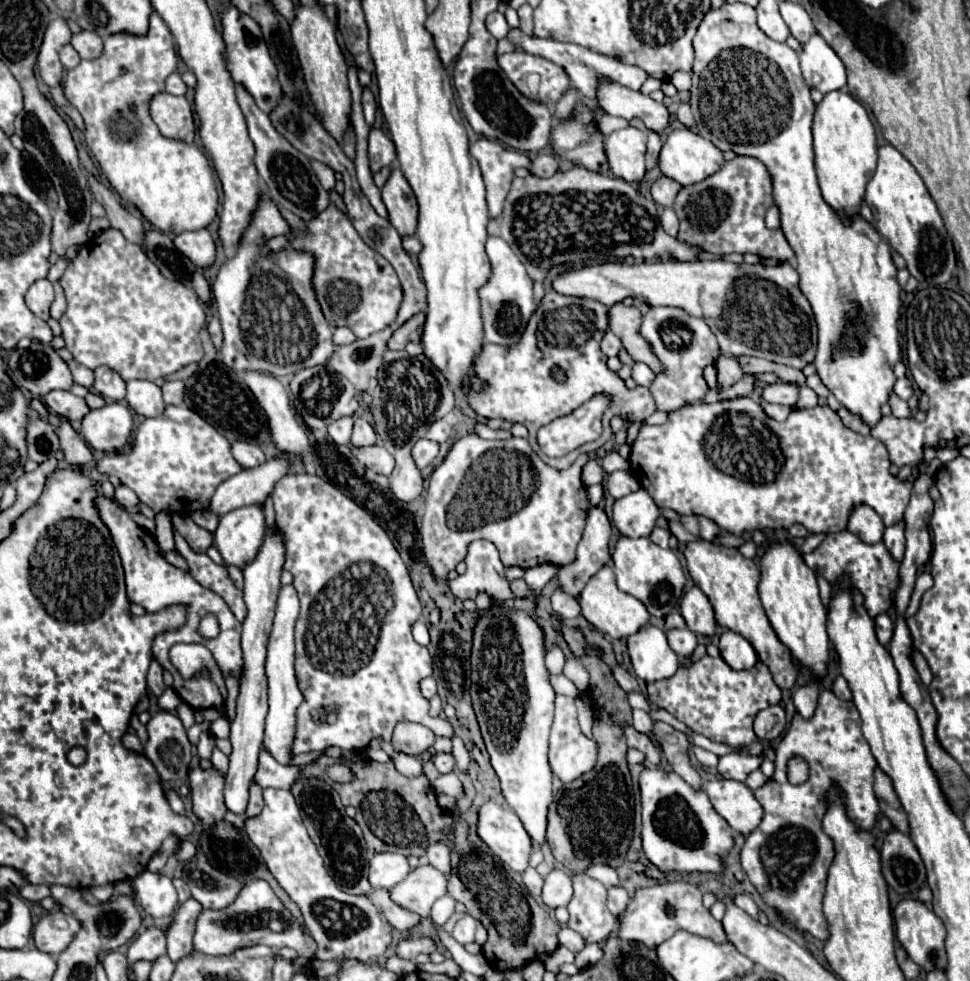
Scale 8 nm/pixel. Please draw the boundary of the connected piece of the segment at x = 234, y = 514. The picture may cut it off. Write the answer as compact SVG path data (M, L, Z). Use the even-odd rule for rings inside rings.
M244 506L244 508L232 510L220 518L218 530L214 532L214 546L218 548L218 552L224 560L224 566L244 568L246 564L250 564L256 558L256 554L264 542L264 536L266 536L264 512L258 506Z

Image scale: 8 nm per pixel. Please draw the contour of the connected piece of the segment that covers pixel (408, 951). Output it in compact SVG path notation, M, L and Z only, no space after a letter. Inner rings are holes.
M408 938L408 940L402 940L398 944L398 948L396 948L398 956L406 958L406 960L412 960L412 958L416 958L422 952L430 954L434 950L436 950L436 944L432 940L428 940L428 938Z

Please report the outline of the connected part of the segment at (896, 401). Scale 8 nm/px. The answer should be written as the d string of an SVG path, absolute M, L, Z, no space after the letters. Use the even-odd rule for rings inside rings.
M890 392L888 404L890 404L890 408L892 408L892 414L894 414L896 418L908 418L908 416L910 416L908 404L906 404L902 398L898 398L894 392Z

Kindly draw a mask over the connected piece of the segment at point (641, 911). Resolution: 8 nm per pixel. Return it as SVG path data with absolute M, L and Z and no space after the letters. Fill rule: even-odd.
M666 882L656 884L650 888L640 888L636 896L630 900L628 910L624 918L618 922L618 936L622 940L634 940L642 942L648 948L658 948L666 938L670 938L674 932L686 930L690 934L710 938L716 944L728 944L722 922L718 922L708 908L702 904L702 892L698 886L688 882Z

